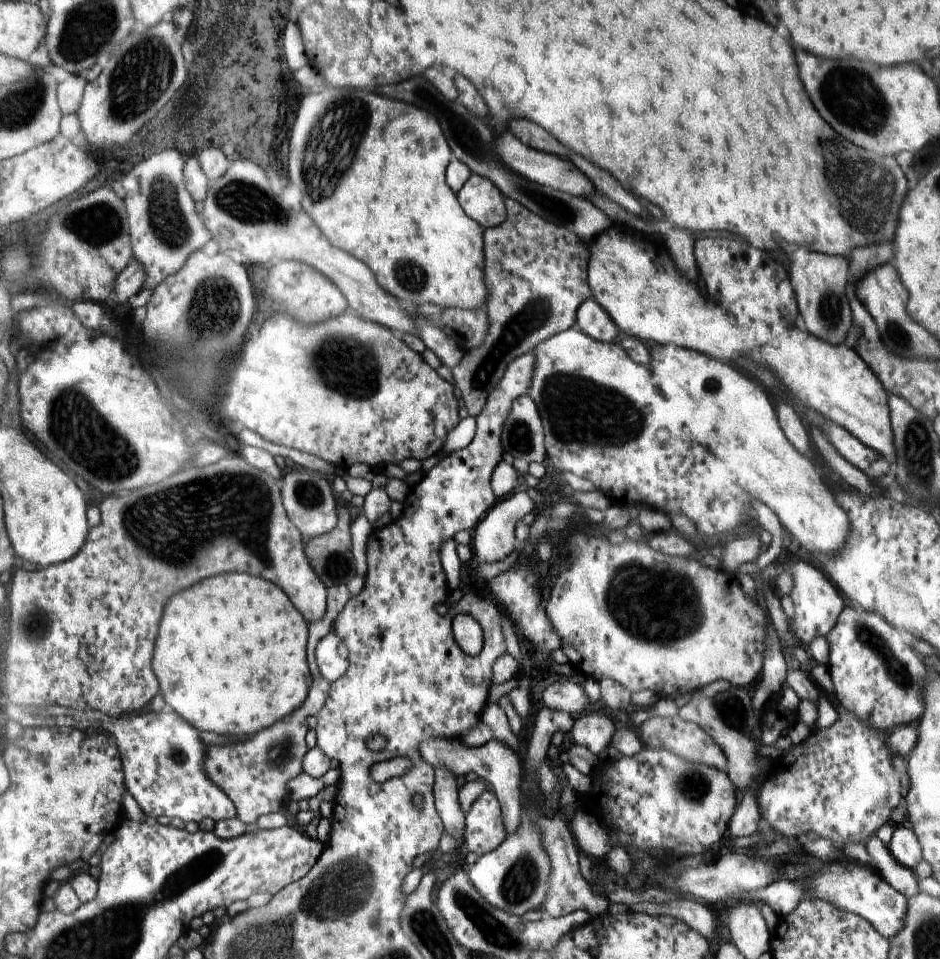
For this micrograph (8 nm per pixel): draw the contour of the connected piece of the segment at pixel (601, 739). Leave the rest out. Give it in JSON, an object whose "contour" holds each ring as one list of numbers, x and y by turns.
{"contour":[[584,714,574,720,570,736,580,746,586,746,592,754,600,758,609,747,615,733,614,723,604,715]]}

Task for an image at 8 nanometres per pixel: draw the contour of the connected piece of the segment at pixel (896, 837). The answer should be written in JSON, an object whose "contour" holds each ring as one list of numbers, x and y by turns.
{"contour":[[902,825,895,826,888,847,891,855,902,866,911,870,914,870,916,865,923,859,921,846,914,831,902,827]]}

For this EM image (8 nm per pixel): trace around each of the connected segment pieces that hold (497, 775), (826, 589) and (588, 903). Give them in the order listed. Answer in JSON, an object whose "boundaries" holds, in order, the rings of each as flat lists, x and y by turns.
{"boundaries":[[[429,738,428,741,422,740,418,751,422,758,430,763,430,766,447,768,460,781,464,780,465,775,470,771,475,772,479,776,478,778,486,780,500,800,503,822,508,834,513,835,517,831,523,814,523,794,520,791,520,786,524,767,522,758,517,751,494,738,474,749,465,747,460,740,453,738]],[[797,562,792,566,794,587,791,591,792,602,794,603,794,617,790,620,794,636,800,638,804,647,817,636,826,636,833,630,841,610,846,606,845,597,838,586,829,577,806,562]],[[561,813,551,818,541,816,537,825,543,836,543,845,551,858,551,875,548,881,548,892,541,910,546,916,560,918,577,910,588,911,594,916,608,910,609,900,604,894,595,893,589,882,582,877,578,868,579,851,574,836,567,827,566,820]]]}

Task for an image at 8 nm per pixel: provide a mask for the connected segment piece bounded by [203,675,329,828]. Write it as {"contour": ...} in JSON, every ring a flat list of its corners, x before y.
{"contour":[[322,675,314,676,305,701,293,713,253,734,245,742,235,740,227,745,208,746,203,770,236,804,237,817,244,824,252,828,258,817,282,811,282,804,286,800,286,783,302,772,302,758,308,750,304,742,304,736,308,732,306,718,316,716,324,708,329,697,326,690,328,682]]}

